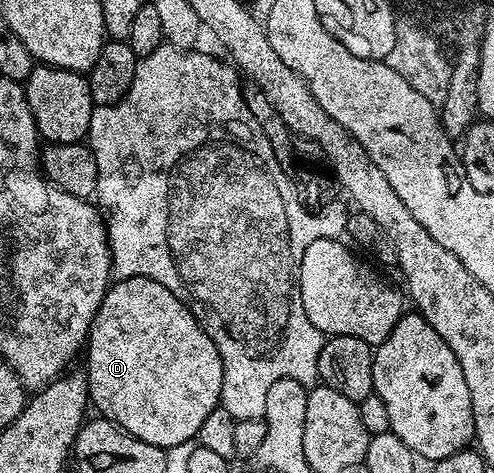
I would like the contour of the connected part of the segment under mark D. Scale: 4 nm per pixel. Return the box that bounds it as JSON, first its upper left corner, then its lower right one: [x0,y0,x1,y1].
[85,275,223,449]

